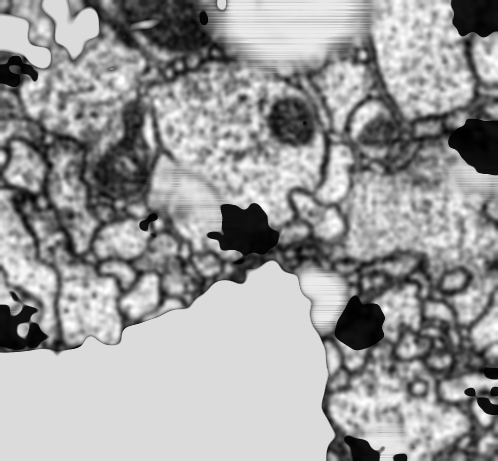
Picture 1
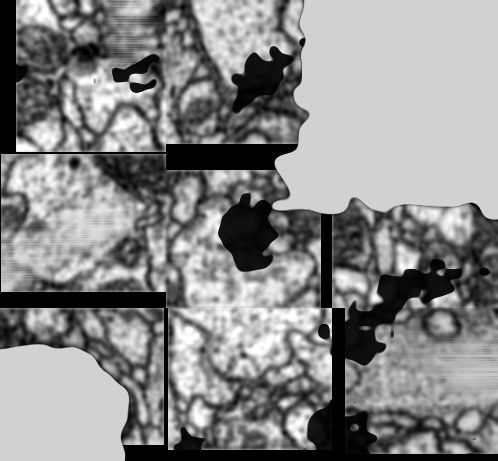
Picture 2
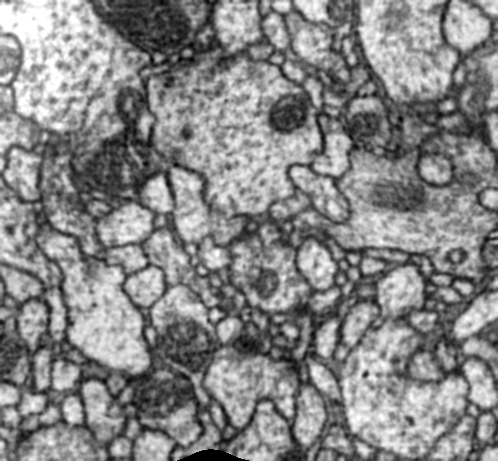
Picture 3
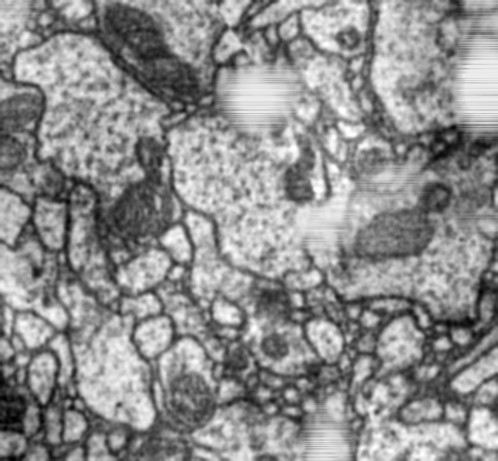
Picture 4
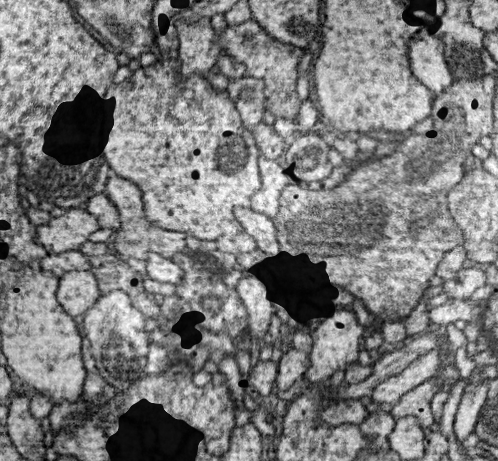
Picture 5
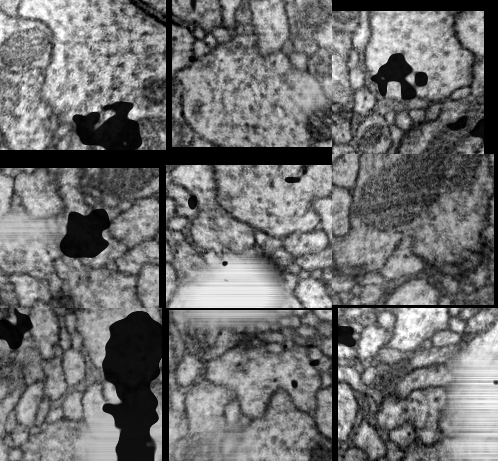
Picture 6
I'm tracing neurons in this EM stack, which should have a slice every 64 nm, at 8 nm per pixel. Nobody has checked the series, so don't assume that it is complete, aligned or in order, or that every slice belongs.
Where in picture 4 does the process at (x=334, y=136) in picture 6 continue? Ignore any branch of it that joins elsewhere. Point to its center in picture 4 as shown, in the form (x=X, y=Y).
(x=337, y=147)

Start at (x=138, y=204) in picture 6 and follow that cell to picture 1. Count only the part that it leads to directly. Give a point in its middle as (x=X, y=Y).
(x=128, y=238)

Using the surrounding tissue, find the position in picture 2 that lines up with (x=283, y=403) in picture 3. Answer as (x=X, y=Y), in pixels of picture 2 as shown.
(x=144, y=105)

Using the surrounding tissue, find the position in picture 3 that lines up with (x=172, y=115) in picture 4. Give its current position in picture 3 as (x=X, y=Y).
(x=153, y=65)

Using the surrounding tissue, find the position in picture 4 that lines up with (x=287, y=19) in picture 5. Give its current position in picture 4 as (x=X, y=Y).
(x=335, y=30)

